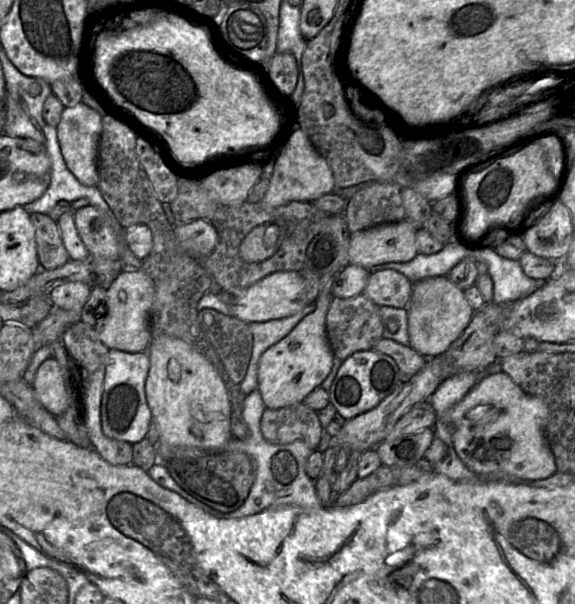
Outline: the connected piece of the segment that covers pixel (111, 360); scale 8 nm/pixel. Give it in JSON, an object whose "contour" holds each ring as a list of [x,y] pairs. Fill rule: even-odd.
{"contour":[[[110,349],[106,363],[101,399],[102,432],[109,438],[135,444],[146,438],[152,421],[152,413],[145,394],[145,382],[149,371],[148,353],[128,353]]]}

